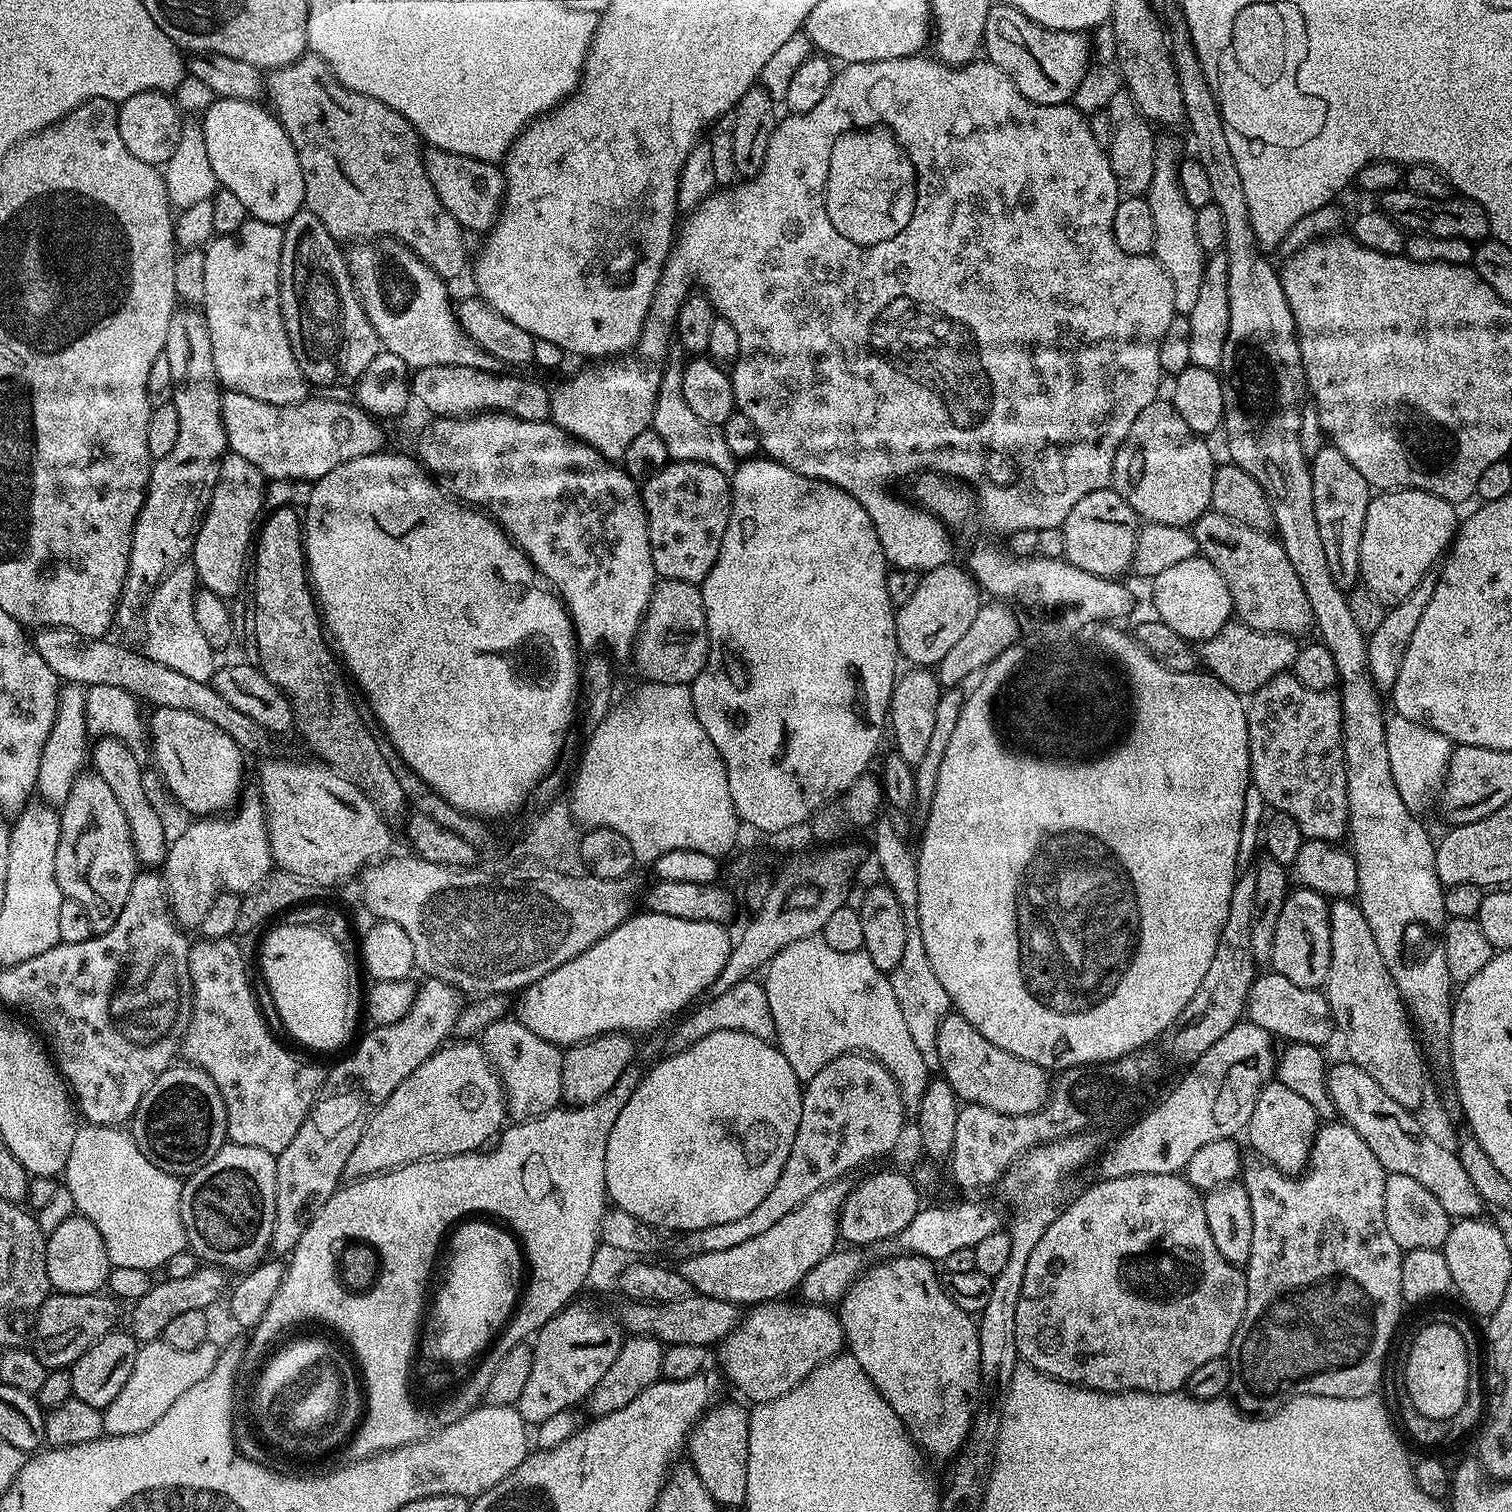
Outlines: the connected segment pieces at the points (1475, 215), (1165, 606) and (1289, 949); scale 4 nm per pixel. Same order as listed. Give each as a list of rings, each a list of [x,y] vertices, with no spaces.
[[[1401,186],[1391,188],[1379,197],[1379,211],[1384,212],[1405,233],[1418,236],[1433,236],[1434,238],[1458,238],[1469,242],[1479,242],[1489,239],[1490,229],[1486,210],[1476,200],[1467,198],[1449,198],[1447,200],[1435,200],[1434,198],[1422,198],[1418,194],[1409,192]]]
[[[1199,554],[1186,558],[1186,562],[1178,562],[1178,566],[1170,566],[1170,570],[1162,570],[1151,584],[1155,615],[1184,640],[1199,642],[1214,638],[1214,634],[1233,619],[1230,590],[1222,574],[1218,574],[1211,562]]]
[[[1297,887],[1289,891],[1286,902],[1282,906],[1282,914],[1278,914],[1278,926],[1274,929],[1274,950],[1270,961],[1271,971],[1282,974],[1282,978],[1290,978],[1294,986],[1319,989],[1328,979],[1330,970],[1330,922],[1328,921],[1329,901],[1322,894],[1309,888]]]

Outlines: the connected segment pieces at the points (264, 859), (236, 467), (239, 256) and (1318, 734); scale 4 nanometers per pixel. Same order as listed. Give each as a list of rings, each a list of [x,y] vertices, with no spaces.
[[[256,794],[247,796],[235,805],[231,814],[193,819],[193,824],[173,844],[171,841],[167,845],[162,865],[164,887],[168,889],[172,917],[185,930],[199,929],[217,896],[254,892],[273,871],[264,801]]]
[[[231,451],[219,461],[219,472],[220,481],[212,492],[208,513],[195,529],[190,563],[196,571],[197,581],[202,585],[203,591],[233,598],[232,596],[239,594],[240,587],[244,584],[244,563],[247,560],[249,563],[254,533],[261,519],[260,508],[265,507],[266,478],[262,470],[254,466],[254,462],[246,462],[246,458]]]
[[[248,219],[234,236],[216,236],[203,249],[206,294],[202,305],[214,350],[216,377],[227,391],[250,394],[258,402],[286,406],[309,399],[310,385],[294,362],[282,322],[280,267],[284,230],[277,224]]]
[[[1285,674],[1275,676],[1270,682],[1266,682],[1266,686],[1252,693],[1246,707],[1251,787],[1262,794],[1265,805],[1272,812],[1281,812],[1294,818],[1305,840],[1343,841],[1340,839],[1345,839],[1348,830],[1348,795],[1339,695],[1335,691],[1306,690],[1296,681],[1295,676]]]

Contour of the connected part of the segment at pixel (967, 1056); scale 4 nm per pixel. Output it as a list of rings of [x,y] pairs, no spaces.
[[[948,1014],[938,1026],[937,1044],[942,1078],[953,1088],[956,1099],[960,1102],[984,1106],[986,1110],[1006,1116],[1034,1114],[1047,1104],[1050,1095],[1049,1073],[1036,1064],[1026,1062],[1009,1052],[1003,1052],[998,1046],[982,1038],[982,1034],[978,1034],[978,1030],[974,1030],[974,1026],[970,1026],[970,1022],[963,1020],[959,1014]]]

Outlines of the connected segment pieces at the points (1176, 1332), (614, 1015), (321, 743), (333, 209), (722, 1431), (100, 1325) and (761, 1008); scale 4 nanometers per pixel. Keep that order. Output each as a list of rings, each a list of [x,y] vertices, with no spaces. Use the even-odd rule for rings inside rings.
[[[1134,1174],[1126,1178],[1100,1178],[1097,1181],[1065,1207],[1046,1234],[1042,1234],[1042,1239],[1038,1246],[1034,1246],[1026,1262],[1022,1298],[1018,1298],[1018,1310],[1014,1317],[1014,1338],[1021,1361],[1051,1380],[1060,1380],[1077,1388],[1089,1388],[1092,1392],[1179,1392],[1187,1385],[1194,1370],[1206,1362],[1221,1359],[1232,1345],[1234,1334],[1242,1322],[1242,1314],[1246,1314],[1248,1277],[1237,1265],[1226,1262],[1222,1254],[1218,1254],[1210,1226],[1206,1226],[1204,1196],[1183,1175]]]
[[[647,910],[641,911],[641,913],[641,916],[639,914],[629,916],[617,928],[610,930],[610,934],[606,934],[598,942],[594,942],[594,946],[590,946],[585,952],[581,952],[579,956],[574,957],[573,960],[567,960],[562,966],[550,970],[550,974],[546,974],[538,982],[531,984],[529,988],[523,989],[518,996],[520,1001],[516,1004],[515,1019],[519,1020],[522,1026],[526,1026],[526,1030],[538,1034],[538,1038],[556,1045],[561,1050],[567,1050],[574,1044],[584,1044],[588,1040],[594,1039],[595,1036],[608,1036],[612,1032],[622,1032],[625,1034],[648,1032],[644,1034],[652,1034],[655,1033],[652,1032],[655,1028],[662,1027],[667,1020],[673,1019],[672,1021],[675,1021],[681,1013],[691,1009],[711,989],[714,978],[718,978],[718,974],[722,974],[722,966],[726,966],[726,962],[730,958],[734,940],[733,937],[728,937],[727,931],[729,929],[722,924],[686,922],[684,918],[670,918],[666,914],[654,914]]]
[[[277,508],[271,515],[268,521],[267,519],[263,521],[254,544],[256,609],[252,612],[252,632],[256,635],[253,636],[254,642],[259,647],[259,652],[255,656],[258,667],[290,702],[295,731],[297,733],[300,731],[301,738],[316,754],[315,759],[327,764],[342,778],[346,778],[346,782],[362,790],[366,798],[370,798],[373,806],[380,811],[381,816],[393,818],[392,816],[398,815],[403,808],[406,808],[406,797],[399,784],[398,772],[388,765],[388,760],[384,757],[379,742],[376,741],[377,733],[326,635],[322,613],[310,587],[310,577],[306,571],[301,513],[294,508]]]
[[[305,54],[301,56],[299,60],[296,60],[285,68],[271,69],[266,76],[266,100],[276,119],[279,120],[280,125],[286,130],[286,134],[290,138],[290,142],[298,154],[298,162],[302,166],[304,203],[307,211],[313,212],[313,214],[319,218],[322,222],[322,226],[326,226],[326,230],[330,230],[330,234],[333,238],[338,242],[345,242],[344,240],[376,242],[381,238],[397,241],[407,246],[407,248],[411,248],[412,253],[414,253],[418,259],[428,264],[437,275],[443,278],[460,276],[463,274],[464,267],[466,267],[467,264],[469,267],[470,256],[468,260],[468,252],[464,249],[464,236],[466,237],[465,229],[461,228],[458,221],[450,214],[450,210],[446,210],[446,206],[442,206],[438,194],[434,194],[434,186],[430,186],[430,178],[424,172],[424,152],[422,151],[420,135],[414,130],[412,123],[402,114],[390,110],[382,102],[378,102],[374,98],[360,96],[356,92],[351,92],[350,89],[332,73],[328,63],[315,54]]]
[[[718,1404],[709,1407],[700,1417],[692,1435],[688,1437],[686,1452],[692,1455],[690,1467],[698,1474],[702,1486],[706,1486],[710,1498],[725,1509],[736,1508],[741,1507],[746,1498],[748,1412],[736,1404]]]
[[[56,1292],[49,1294],[46,1302],[36,1311],[34,1321],[35,1347],[49,1370],[64,1370],[71,1366],[81,1354],[98,1338],[102,1338],[108,1332],[117,1327],[116,1319],[120,1312],[117,1301],[108,1294],[66,1294]]]
[[[756,978],[738,982],[738,986],[730,986],[730,990],[726,990],[726,994],[718,994],[705,999],[699,1007],[689,1011],[676,1026],[676,1040],[669,1039],[666,1044],[669,1053],[686,1050],[689,1044],[702,1042],[702,1038],[710,1038],[710,1034],[718,1034],[719,1031],[752,1034],[754,1038],[766,1041],[771,1041],[776,1034],[774,1018],[770,1015],[770,1002],[766,1002],[766,990],[763,983]]]

